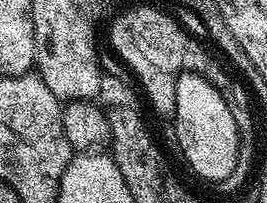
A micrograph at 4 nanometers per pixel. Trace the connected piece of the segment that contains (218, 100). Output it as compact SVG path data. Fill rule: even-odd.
M195 72L179 74L172 127L187 166L200 179L204 182L219 181L232 174L239 147L238 130L228 103L212 82L208 82Z

